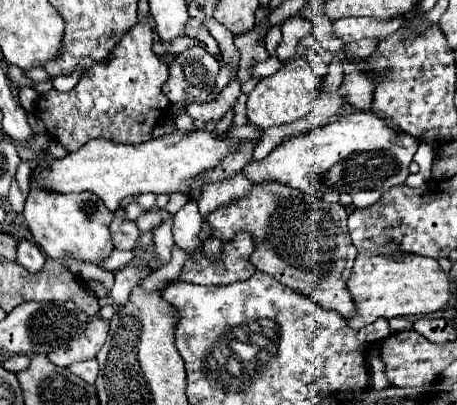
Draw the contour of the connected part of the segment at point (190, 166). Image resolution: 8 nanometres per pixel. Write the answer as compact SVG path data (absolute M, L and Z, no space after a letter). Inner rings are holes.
M247 122L243 126L233 124L225 134L215 134L207 130L175 130L171 134L141 144L115 144L97 138L89 140L85 146L81 146L77 152L71 152L69 156L53 160L51 168L45 170L37 178L37 182L45 190L63 194L89 190L97 194L109 210L117 210L127 198L143 192L181 192L185 196L191 196L191 186L201 174L217 168L225 156L239 152L247 142L259 142L261 134L263 132L259 130L259 126Z

